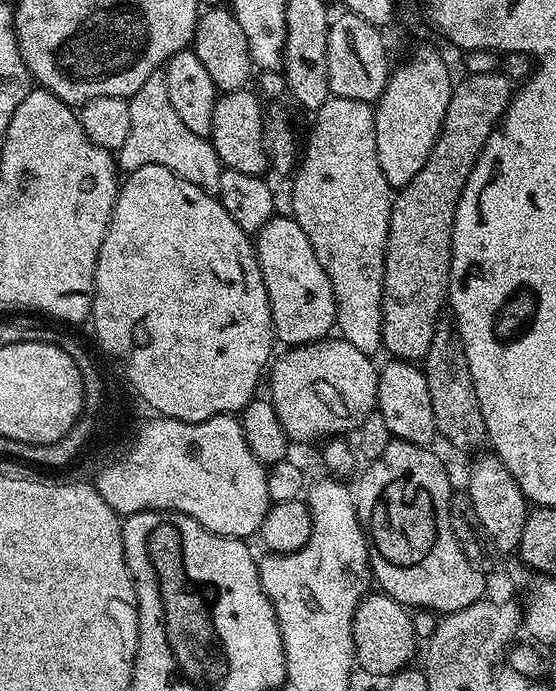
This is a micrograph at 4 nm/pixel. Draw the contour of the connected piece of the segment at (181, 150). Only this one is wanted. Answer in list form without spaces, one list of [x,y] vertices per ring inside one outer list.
[[[163,71],[142,82],[142,90],[135,92],[128,100],[130,110],[129,137],[118,152],[118,164],[125,173],[138,170],[142,166],[157,164],[166,166],[174,174],[194,182],[202,190],[215,194],[222,165],[214,150],[211,139],[192,133],[178,119],[174,106],[170,106],[170,94],[166,90]]]

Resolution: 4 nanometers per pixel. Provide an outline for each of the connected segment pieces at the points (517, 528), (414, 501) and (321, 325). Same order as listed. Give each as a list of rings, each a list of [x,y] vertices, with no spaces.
[[[495,454],[480,456],[471,461],[470,480],[466,489],[468,497],[474,502],[474,510],[486,526],[486,534],[494,542],[497,553],[512,554],[519,549],[522,538],[522,526],[526,526],[526,518],[530,511],[530,502],[524,497],[524,491],[518,486],[514,474],[506,470],[506,466]]]
[[[392,439],[382,450],[377,460],[367,465],[368,469],[360,476],[360,481],[354,484],[354,499],[356,501],[356,517],[360,519],[360,527],[363,528],[365,536],[368,537],[368,567],[373,581],[378,583],[379,591],[384,595],[394,598],[409,610],[427,610],[435,614],[447,614],[457,612],[474,602],[485,599],[485,573],[469,562],[466,554],[462,554],[462,546],[458,546],[458,538],[454,538],[454,530],[450,530],[450,498],[454,489],[446,478],[446,470],[442,470],[442,462],[432,453],[431,447],[411,444],[408,441]]]
[[[273,214],[266,226],[262,226],[262,230],[254,236],[256,257],[268,291],[272,331],[275,339],[279,343],[281,340],[284,346],[309,344],[325,339],[331,333],[328,331],[336,328],[334,290],[302,226],[298,226],[298,222],[293,220],[291,215],[280,215]]]

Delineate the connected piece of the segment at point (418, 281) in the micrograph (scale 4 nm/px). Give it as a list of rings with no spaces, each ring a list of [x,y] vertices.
[[[489,70],[486,74],[468,74],[465,80],[452,89],[450,106],[446,106],[446,118],[442,122],[442,130],[430,150],[430,158],[426,158],[426,166],[410,178],[410,182],[395,193],[388,227],[388,251],[384,254],[384,289],[382,290],[382,348],[389,357],[411,362],[423,361],[430,350],[430,341],[434,339],[436,324],[442,318],[448,298],[450,282],[450,262],[452,261],[452,231],[454,230],[454,214],[458,210],[458,198],[462,198],[462,190],[466,186],[466,178],[470,178],[470,170],[474,170],[474,162],[478,162],[478,154],[486,146],[486,142],[496,131],[504,111],[508,109],[508,101],[514,95],[514,84],[511,84],[502,73]]]

